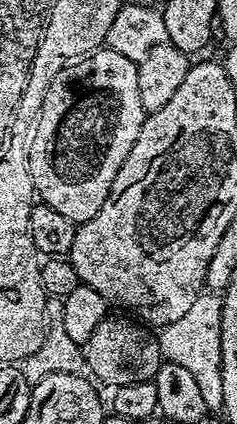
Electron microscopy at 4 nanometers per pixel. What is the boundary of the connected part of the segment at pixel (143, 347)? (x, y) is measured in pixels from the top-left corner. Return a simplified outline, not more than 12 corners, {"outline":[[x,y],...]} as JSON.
{"outline":[[104,317],[82,362],[109,388],[153,381],[162,361],[153,331]]}

